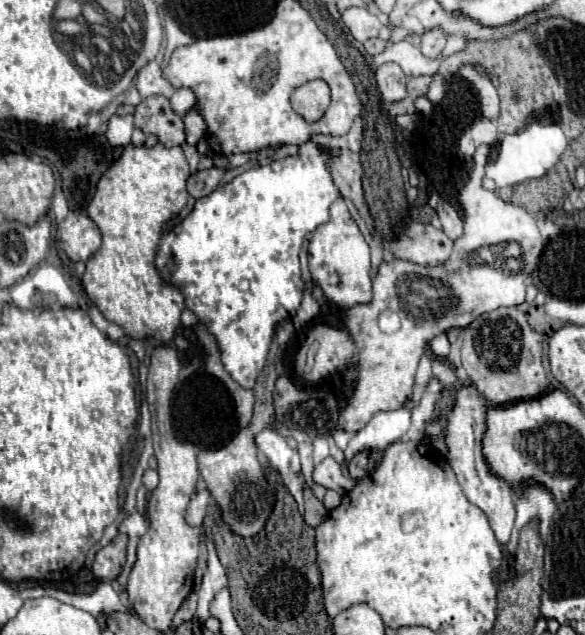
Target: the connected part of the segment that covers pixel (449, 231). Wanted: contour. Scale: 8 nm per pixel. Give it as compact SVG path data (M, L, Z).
M440 200L436 212L438 212L438 218L442 222L442 230L446 232L446 236L456 240L462 234L462 218L458 216L458 212L446 200Z

